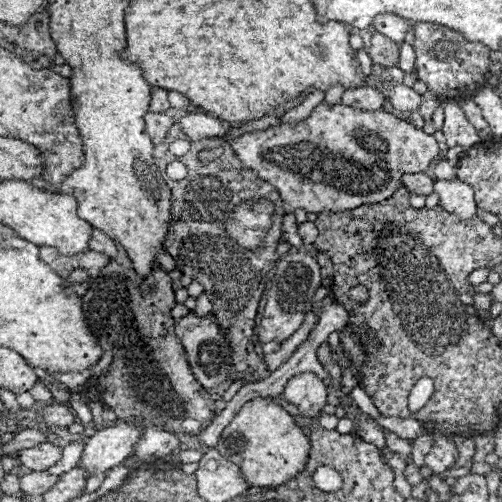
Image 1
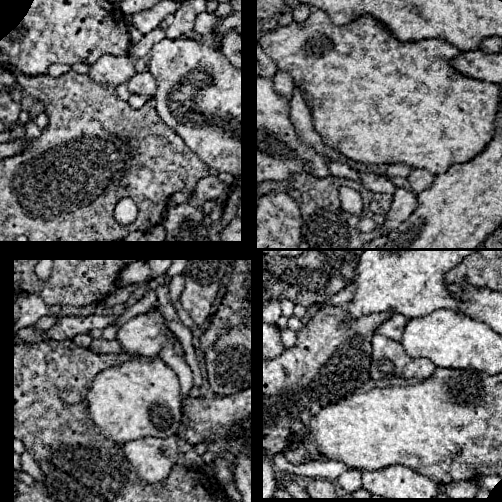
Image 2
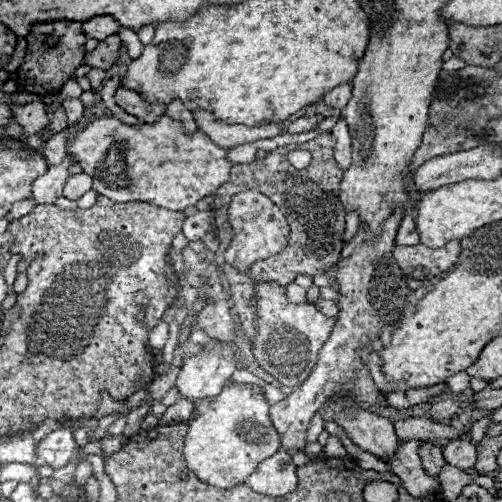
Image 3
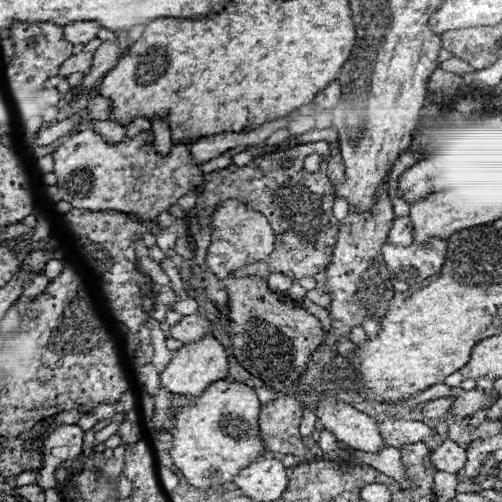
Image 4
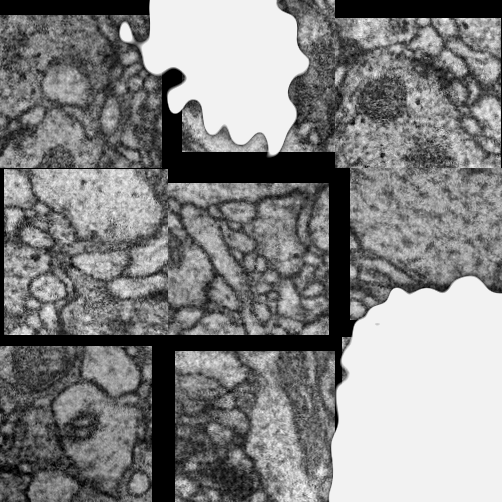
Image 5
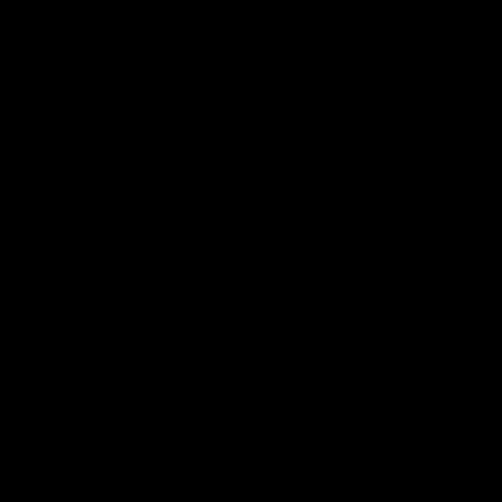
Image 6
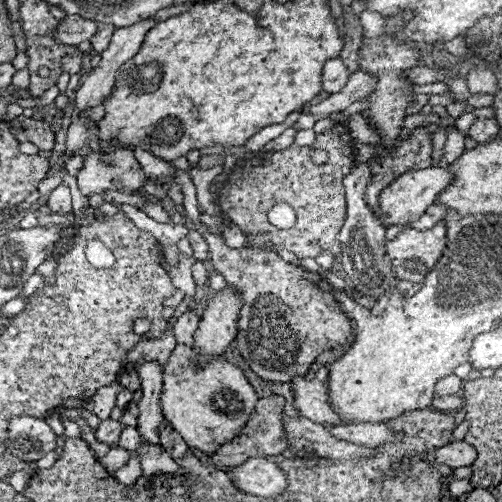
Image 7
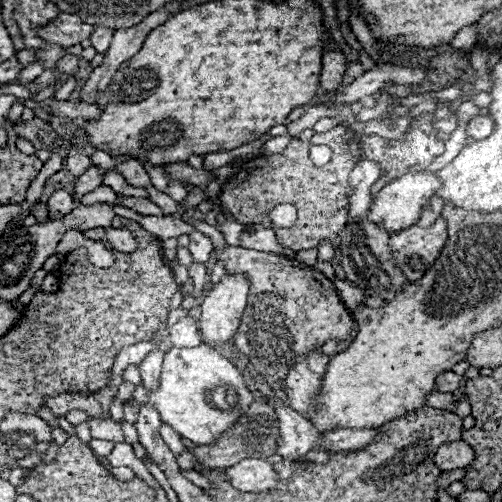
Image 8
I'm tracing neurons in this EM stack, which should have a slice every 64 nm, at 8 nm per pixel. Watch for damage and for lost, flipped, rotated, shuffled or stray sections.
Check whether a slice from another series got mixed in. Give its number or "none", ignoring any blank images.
none

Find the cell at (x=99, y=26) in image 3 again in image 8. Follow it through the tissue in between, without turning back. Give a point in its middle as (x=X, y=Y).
(x=68, y=30)

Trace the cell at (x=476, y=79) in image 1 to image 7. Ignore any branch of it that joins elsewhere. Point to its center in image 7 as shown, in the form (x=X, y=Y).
(x=38, y=20)

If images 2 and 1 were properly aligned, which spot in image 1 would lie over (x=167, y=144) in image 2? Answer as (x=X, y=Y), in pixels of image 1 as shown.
(x=366, y=218)

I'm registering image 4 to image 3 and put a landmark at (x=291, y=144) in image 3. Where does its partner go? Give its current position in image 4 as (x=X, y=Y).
(x=278, y=148)

